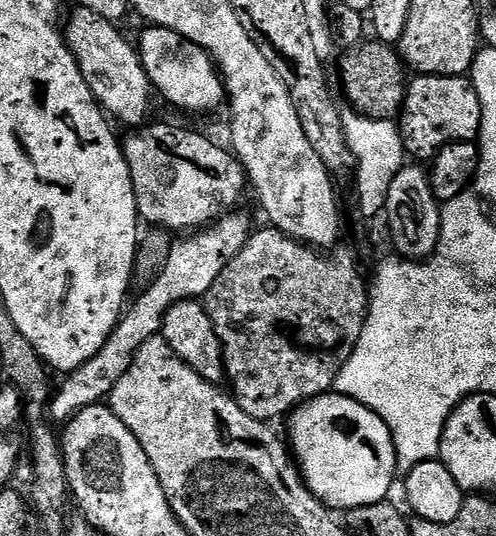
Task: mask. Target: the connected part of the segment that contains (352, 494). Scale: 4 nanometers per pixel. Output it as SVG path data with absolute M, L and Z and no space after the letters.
M331 391L321 393L311 401L303 401L289 414L289 421L288 445L292 450L293 460L302 474L302 480L323 505L334 511L349 511L365 505L380 505L389 498L386 496L389 495L394 477L398 473L398 452L394 446L394 436L384 419L380 419L380 415L376 415L356 399Z

